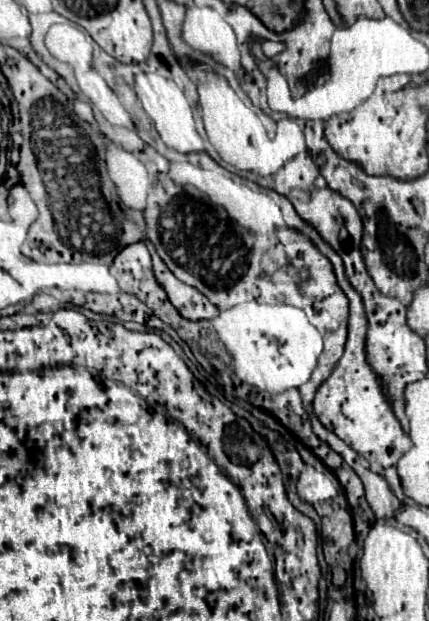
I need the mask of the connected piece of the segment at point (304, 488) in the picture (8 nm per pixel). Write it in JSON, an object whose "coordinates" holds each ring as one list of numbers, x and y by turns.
{"coordinates":[[306,465,300,479,298,479,298,495,306,503,320,503,326,499,332,499,336,495,336,487,330,481,328,475,316,471,314,467]]}

